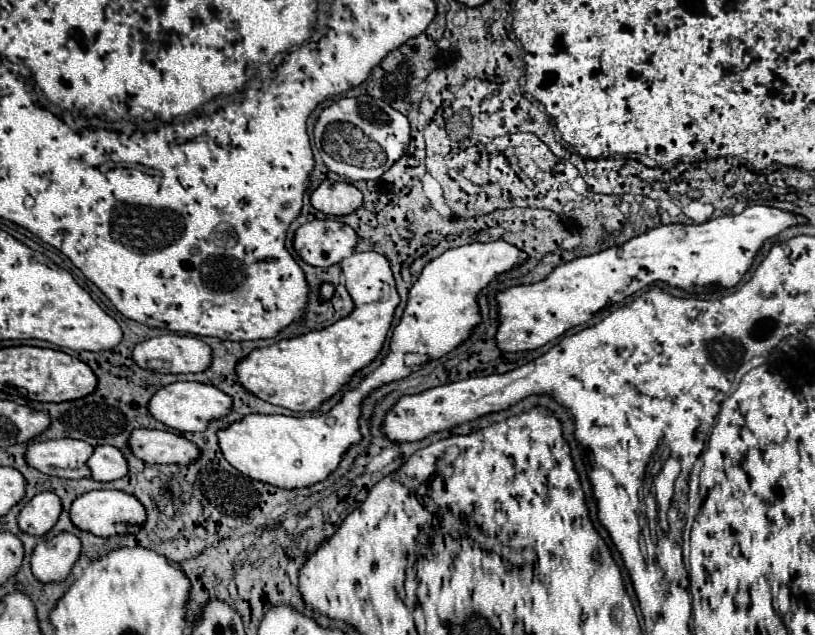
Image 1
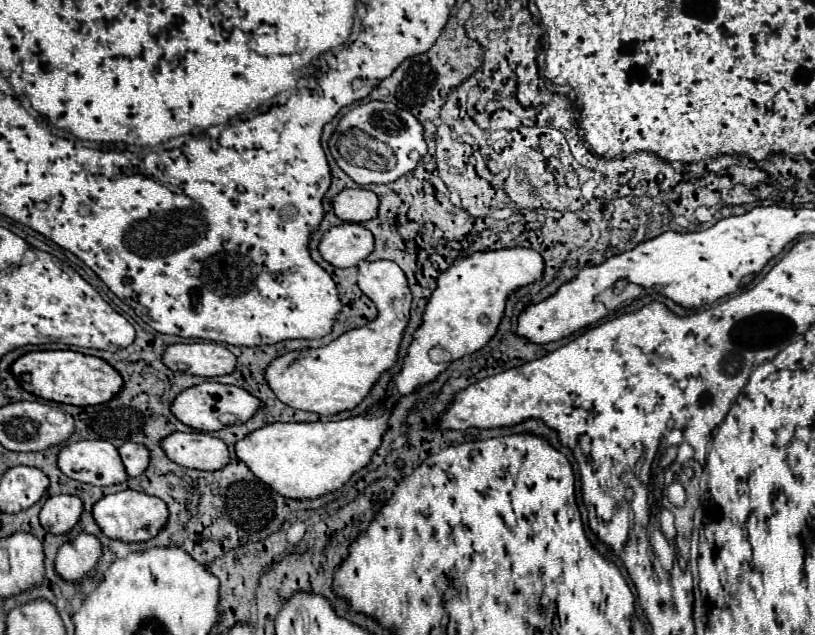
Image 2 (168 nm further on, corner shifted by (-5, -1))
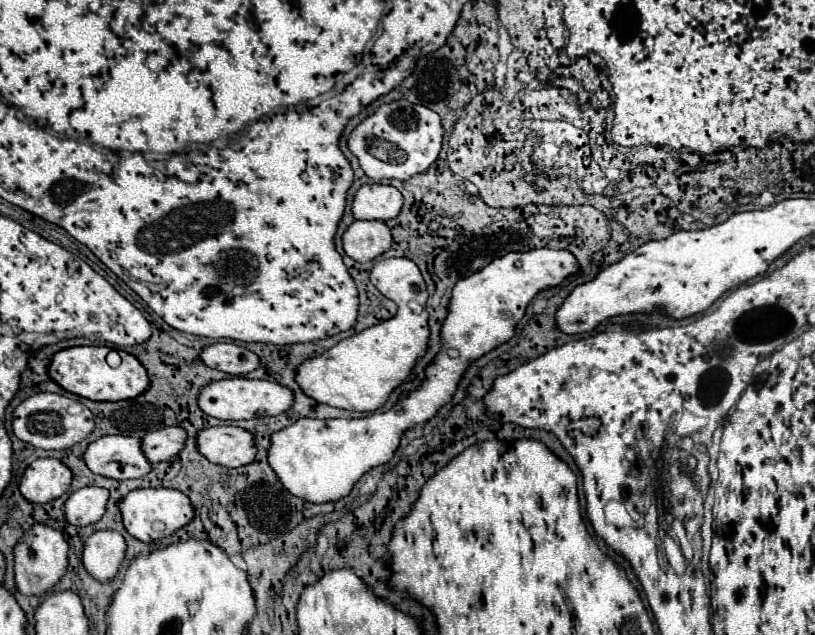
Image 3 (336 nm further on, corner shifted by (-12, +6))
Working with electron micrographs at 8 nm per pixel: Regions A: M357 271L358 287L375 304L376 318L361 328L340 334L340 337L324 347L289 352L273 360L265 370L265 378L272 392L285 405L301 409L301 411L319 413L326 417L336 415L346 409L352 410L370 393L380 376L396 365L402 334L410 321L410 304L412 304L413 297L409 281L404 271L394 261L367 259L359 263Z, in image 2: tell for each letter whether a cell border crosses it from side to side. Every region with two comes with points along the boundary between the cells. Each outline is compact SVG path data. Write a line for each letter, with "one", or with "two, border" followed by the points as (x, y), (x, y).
A: one

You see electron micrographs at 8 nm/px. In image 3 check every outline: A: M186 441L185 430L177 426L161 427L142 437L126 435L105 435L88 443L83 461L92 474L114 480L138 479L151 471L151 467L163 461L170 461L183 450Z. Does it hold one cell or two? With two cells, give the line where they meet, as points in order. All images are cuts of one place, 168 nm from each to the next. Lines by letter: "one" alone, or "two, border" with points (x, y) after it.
A: two, border (140, 437), (140, 447), (143, 456), (151, 465)

